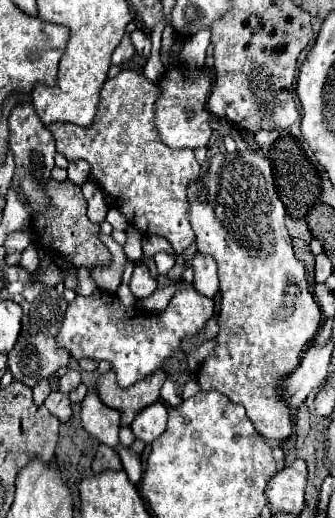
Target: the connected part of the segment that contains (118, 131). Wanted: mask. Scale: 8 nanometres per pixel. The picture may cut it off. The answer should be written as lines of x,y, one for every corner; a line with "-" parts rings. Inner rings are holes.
124,69
114,79
108,79
104,83
96,121
90,127
50,125
50,131
54,135
56,151
60,155
64,155
68,161
76,161
76,159
88,161
96,183
112,197
126,203
120,209
135,229
138,229
142,234
150,233
150,235
166,237
174,245
174,251
182,253
194,241
194,231
188,221
186,189
192,181
198,179
200,165
198,165
192,149
170,149
168,145
164,145
160,141
160,135
156,133
156,123
154,123
154,105
156,105
158,97
160,97
158,83
148,81
138,71

